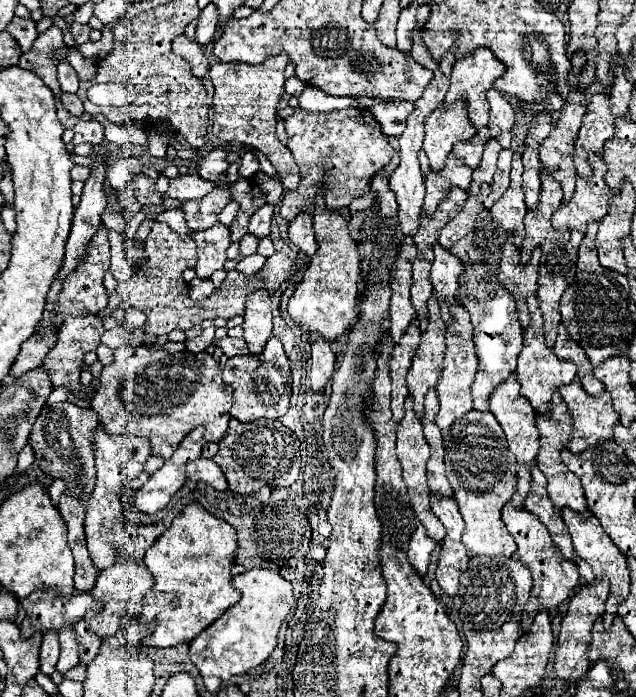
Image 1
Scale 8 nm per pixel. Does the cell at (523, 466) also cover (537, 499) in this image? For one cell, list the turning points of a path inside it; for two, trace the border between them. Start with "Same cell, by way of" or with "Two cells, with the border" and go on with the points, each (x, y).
Two cells, with the border (523, 508), (524, 501), (526, 500), (528, 493), (530, 493), (530, 487), (532, 486), (531, 468), (535, 462)

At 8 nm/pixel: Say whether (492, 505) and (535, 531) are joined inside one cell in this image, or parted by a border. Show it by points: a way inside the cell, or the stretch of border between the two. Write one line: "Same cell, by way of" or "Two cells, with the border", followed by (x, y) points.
Two cells, with the border (511, 500), (504, 505), (501, 516), (510, 535), (516, 542), (517, 549), (515, 555)

